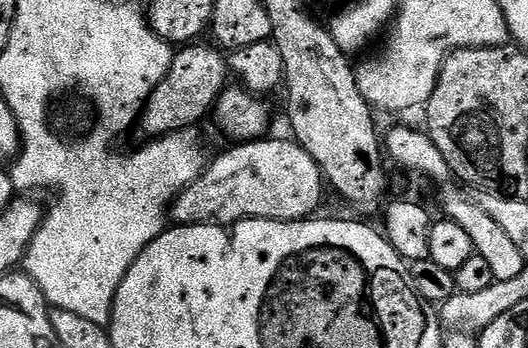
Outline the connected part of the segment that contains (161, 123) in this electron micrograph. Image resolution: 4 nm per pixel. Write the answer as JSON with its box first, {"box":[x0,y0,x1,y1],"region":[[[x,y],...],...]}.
{"box":[140,45,232,137],"region":[[[202,45],[183,46],[175,54],[164,81],[160,81],[160,85],[156,85],[156,89],[148,97],[140,116],[140,128],[142,127],[146,137],[161,137],[197,128],[197,123],[213,112],[215,103],[226,90],[226,78],[231,78],[232,75],[227,56],[222,56],[223,52],[217,46],[198,46]]]}

